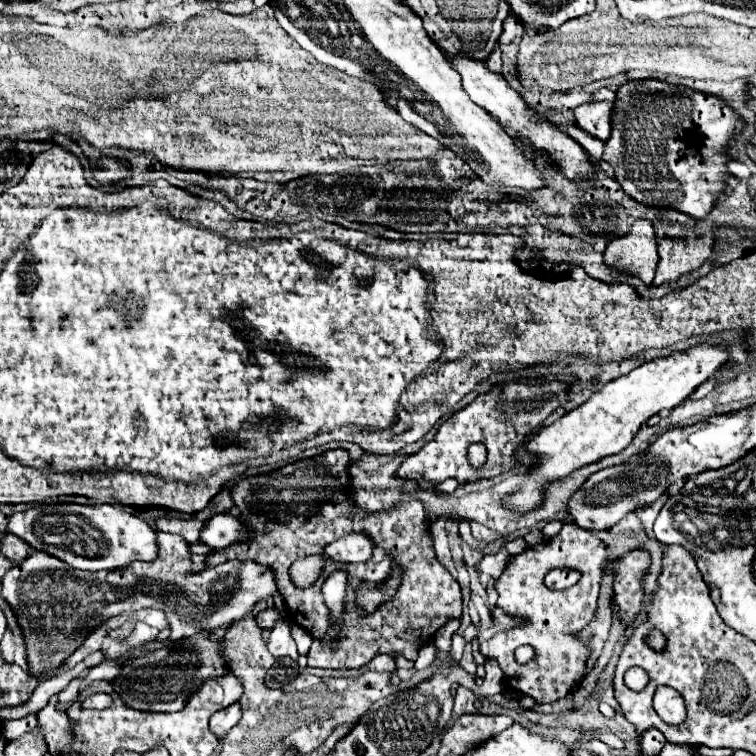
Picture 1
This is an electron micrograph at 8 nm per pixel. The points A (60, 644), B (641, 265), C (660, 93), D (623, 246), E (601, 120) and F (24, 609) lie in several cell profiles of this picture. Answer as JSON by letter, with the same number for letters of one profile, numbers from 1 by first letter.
{"A":1,"B":2,"C":3,"D":2,"E":4,"F":1}

